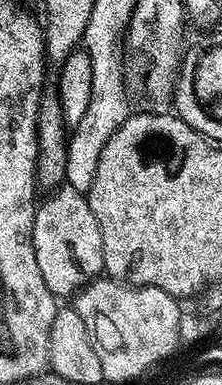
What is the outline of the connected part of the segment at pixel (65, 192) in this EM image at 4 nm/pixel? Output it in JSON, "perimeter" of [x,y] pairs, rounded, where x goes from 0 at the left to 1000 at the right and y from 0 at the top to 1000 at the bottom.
{"perimeter":[[[275,481],[221,506],[234,509],[203,527],[194,519],[167,535],[144,577],[153,668],[171,678],[171,709],[189,709],[189,730],[207,730],[207,751],[257,771],[324,771],[468,704],[459,595],[383,499]]]}

